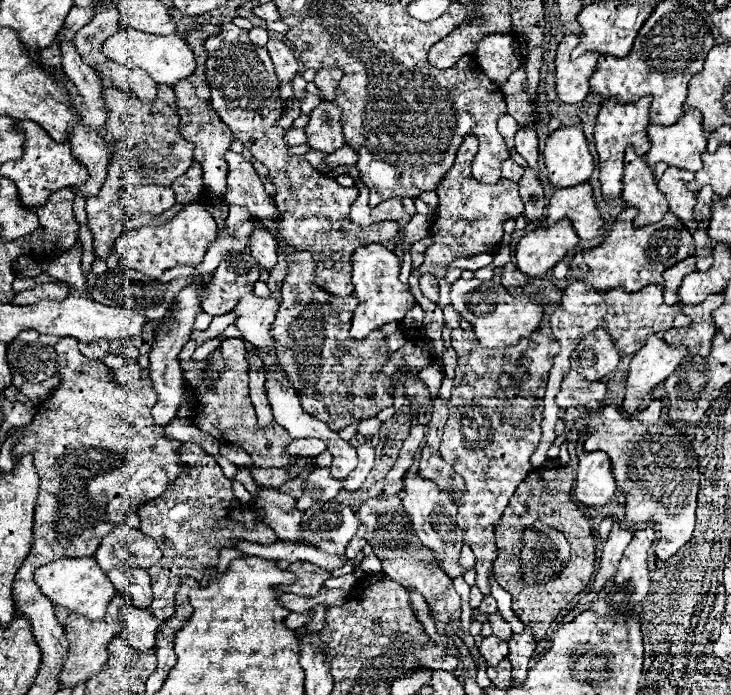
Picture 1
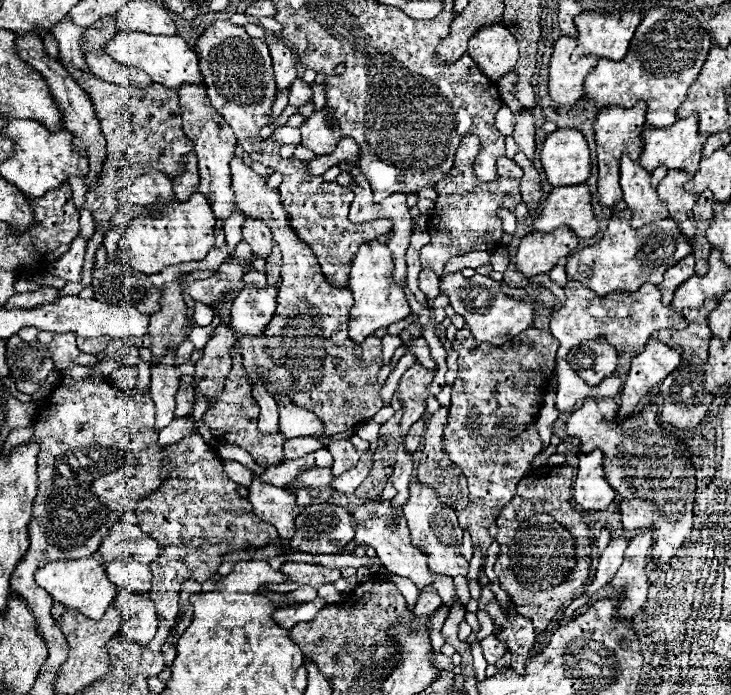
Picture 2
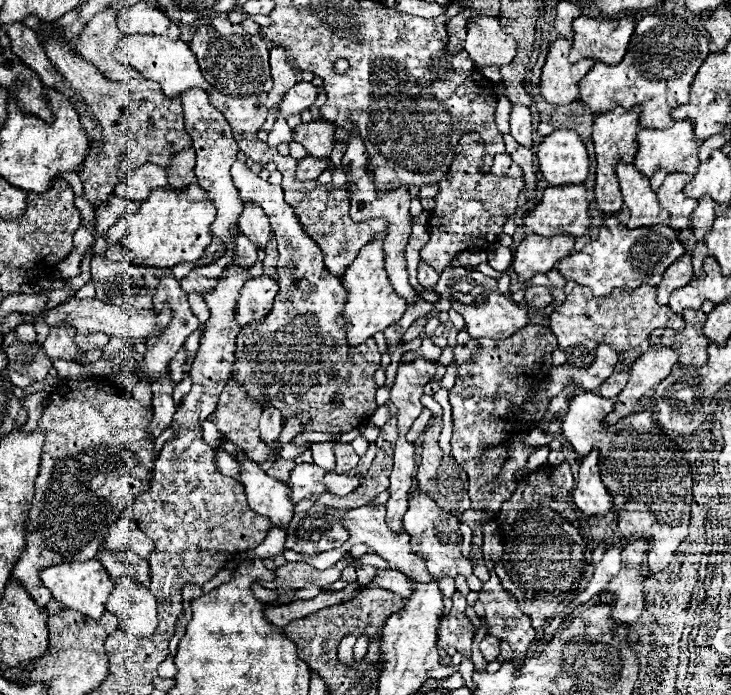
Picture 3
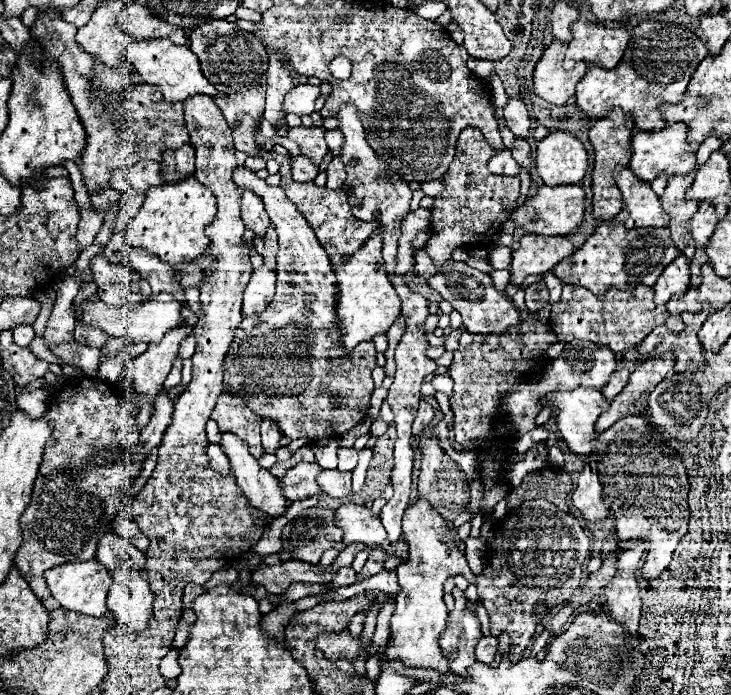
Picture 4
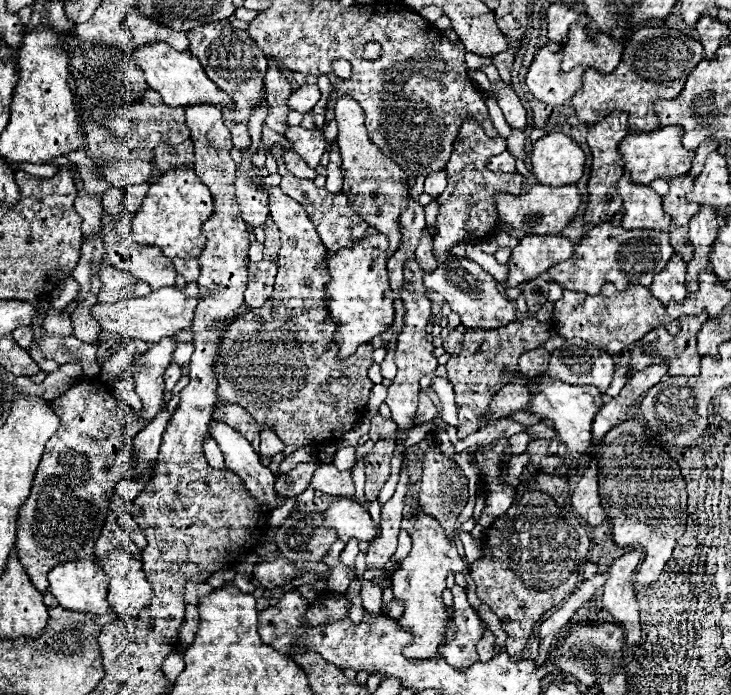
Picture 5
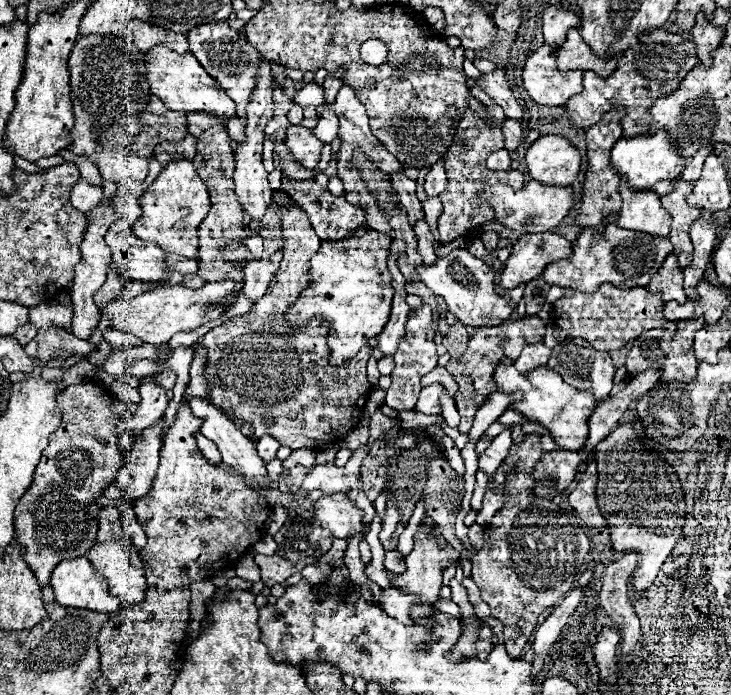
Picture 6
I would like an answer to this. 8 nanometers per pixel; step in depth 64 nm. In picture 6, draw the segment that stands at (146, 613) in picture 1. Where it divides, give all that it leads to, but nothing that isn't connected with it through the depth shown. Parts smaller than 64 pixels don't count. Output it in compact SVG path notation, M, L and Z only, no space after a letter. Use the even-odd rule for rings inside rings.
M132 540L108 542L92 546L86 552L86 558L94 564L102 576L108 578L110 594L120 602L120 608L138 604L146 596L146 578L144 564Z

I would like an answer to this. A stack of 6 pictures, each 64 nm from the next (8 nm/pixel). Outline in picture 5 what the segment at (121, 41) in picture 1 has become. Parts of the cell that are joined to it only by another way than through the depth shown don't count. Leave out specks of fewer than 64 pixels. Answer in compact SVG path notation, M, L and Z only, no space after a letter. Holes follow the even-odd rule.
M154 42L146 44L140 48L132 50L132 60L136 66L146 72L146 82L150 84L152 90L160 92L164 98L164 104L176 108L176 106L188 106L188 104L202 104L202 102L212 102L212 104L232 104L230 96L226 92L220 92L212 80L208 80L206 72L200 66L200 60L192 56L188 50L176 50L166 42Z

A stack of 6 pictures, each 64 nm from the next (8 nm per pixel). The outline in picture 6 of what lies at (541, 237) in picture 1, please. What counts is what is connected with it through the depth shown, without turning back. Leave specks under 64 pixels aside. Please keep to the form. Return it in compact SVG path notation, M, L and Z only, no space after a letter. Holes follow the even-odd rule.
M552 232L524 234L512 248L510 258L500 274L500 286L510 290L518 284L526 284L544 272L552 262L572 256L572 244Z

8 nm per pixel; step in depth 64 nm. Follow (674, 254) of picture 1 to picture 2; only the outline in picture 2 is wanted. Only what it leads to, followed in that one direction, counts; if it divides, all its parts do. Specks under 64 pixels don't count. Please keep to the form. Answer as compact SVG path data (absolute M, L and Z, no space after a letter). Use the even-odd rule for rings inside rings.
M630 210L616 212L610 218L608 230L598 244L588 246L580 252L574 252L568 258L566 274L572 280L580 280L584 286L592 288L600 296L612 290L636 292L646 282L660 284L666 268L674 266L676 262L692 254L692 244L680 232L678 224L672 218L660 220L660 224L648 224L638 230L630 228L630 218L632 218Z

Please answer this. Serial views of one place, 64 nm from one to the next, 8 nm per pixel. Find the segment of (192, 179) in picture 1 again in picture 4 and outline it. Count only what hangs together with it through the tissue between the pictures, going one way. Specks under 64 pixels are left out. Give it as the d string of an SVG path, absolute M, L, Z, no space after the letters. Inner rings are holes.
M184 144L178 150L166 150L162 160L164 182L180 182L194 174L194 148Z

